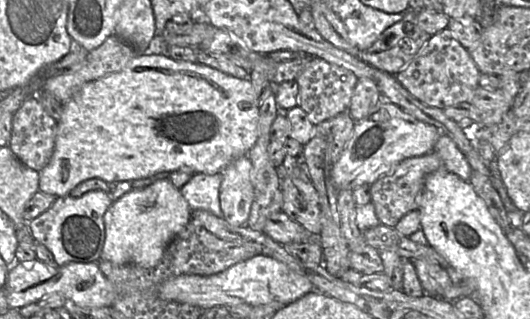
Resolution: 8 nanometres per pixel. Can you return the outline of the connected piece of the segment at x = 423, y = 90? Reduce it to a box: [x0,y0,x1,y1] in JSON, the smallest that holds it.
[395,29,481,109]

